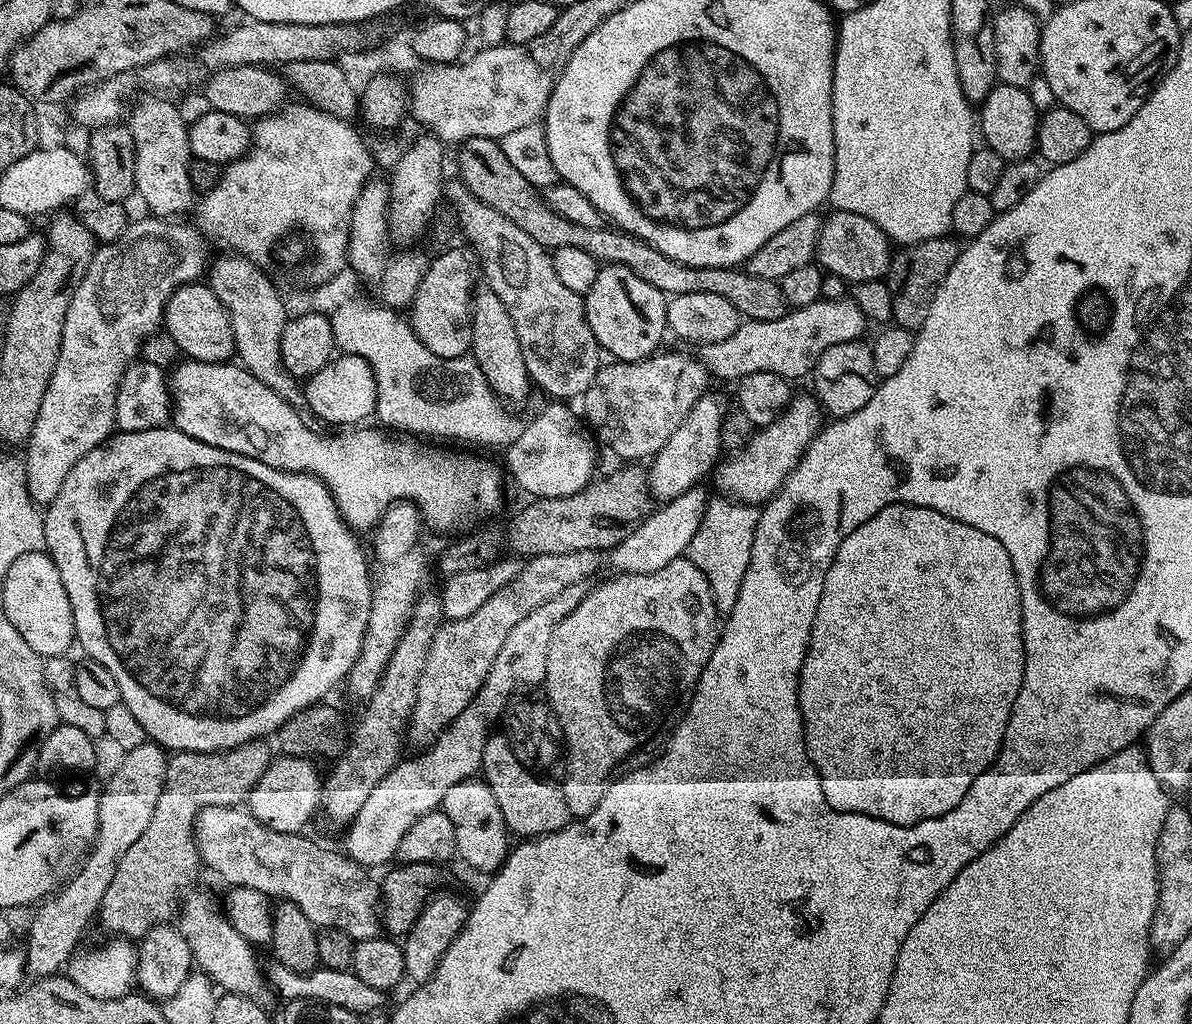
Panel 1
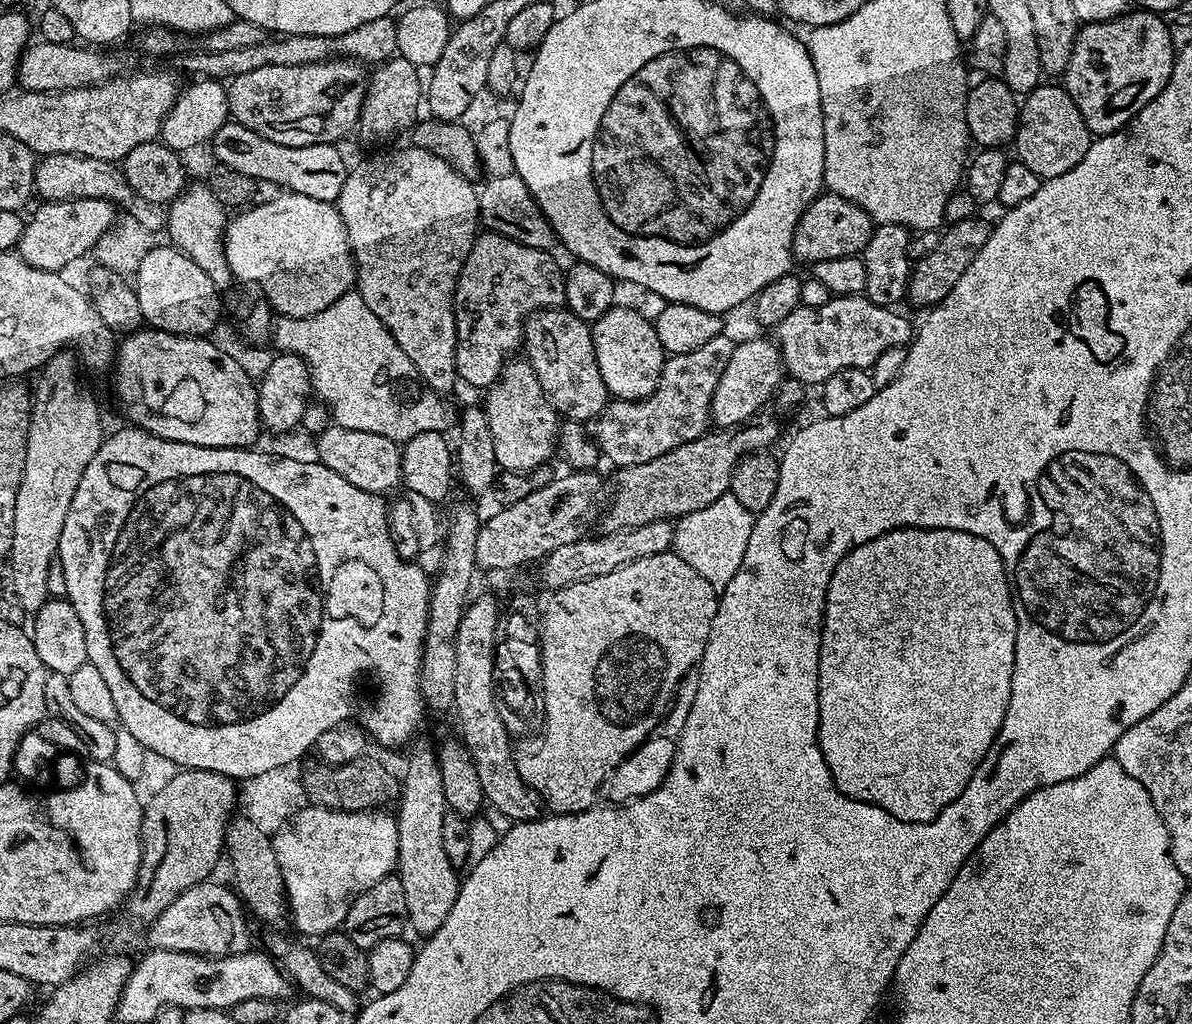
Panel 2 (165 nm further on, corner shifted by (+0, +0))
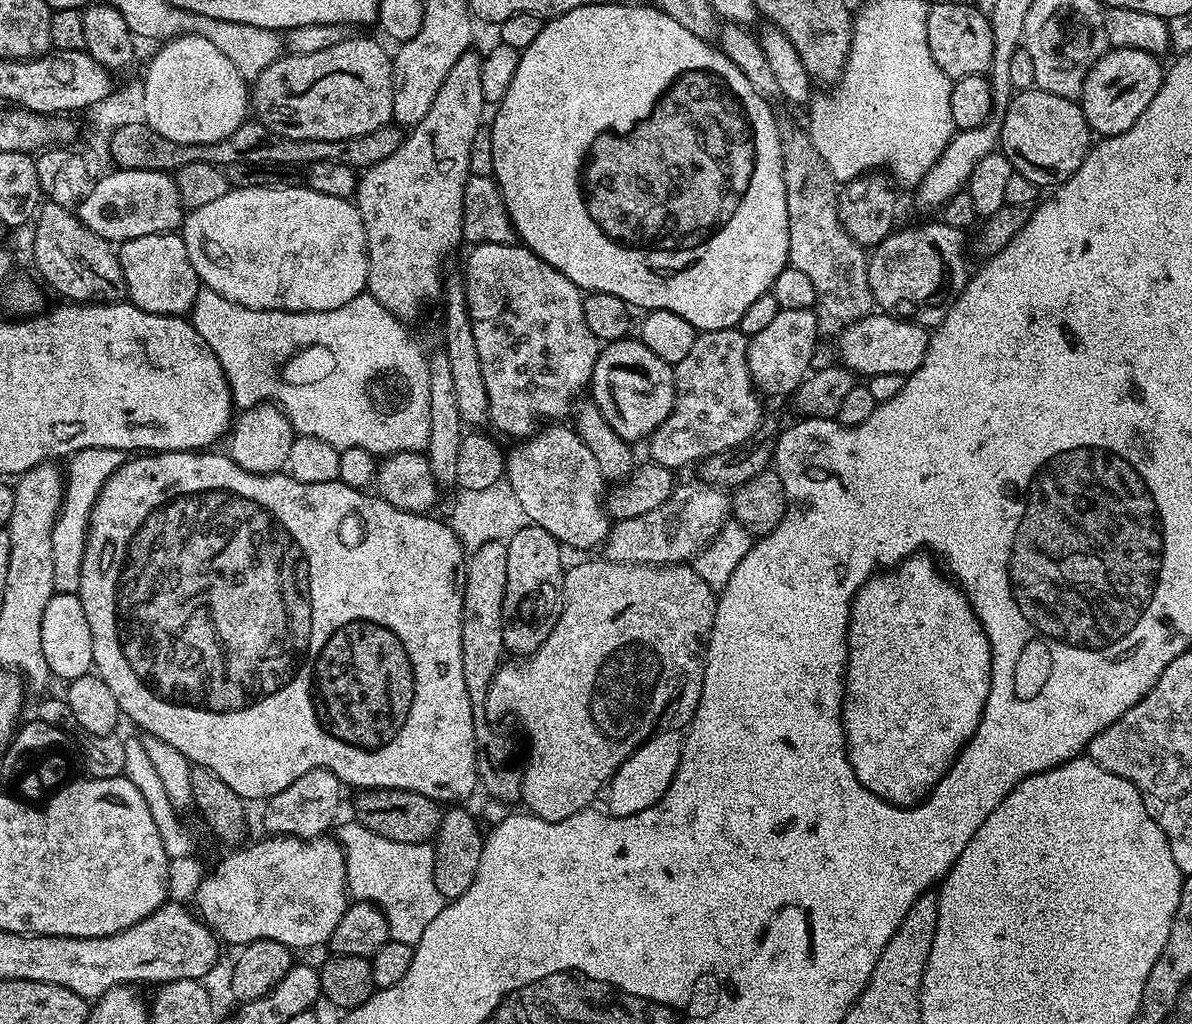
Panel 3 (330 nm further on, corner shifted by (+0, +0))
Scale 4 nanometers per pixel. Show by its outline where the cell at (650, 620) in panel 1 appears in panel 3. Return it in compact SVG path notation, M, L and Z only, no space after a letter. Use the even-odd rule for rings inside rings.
M597 558L588 560L585 564L576 564L569 567L564 574L562 596L564 592L564 609L555 617L550 634L546 642L542 642L535 649L533 656L520 660L517 664L501 663L492 675L490 690L488 691L489 717L517 716L524 732L528 735L528 765L522 768L522 790L520 791L523 803L528 803L527 811L531 815L558 822L562 818L570 818L574 814L583 812L593 803L596 795L605 791L606 785L620 766L640 747L654 732L657 731L656 723L660 715L668 708L676 688L681 687L679 674L686 669L686 665L694 665L697 651L708 636L712 633L712 623L716 613L717 593L702 578L698 578L695 567L688 564L619 564L613 560Z

